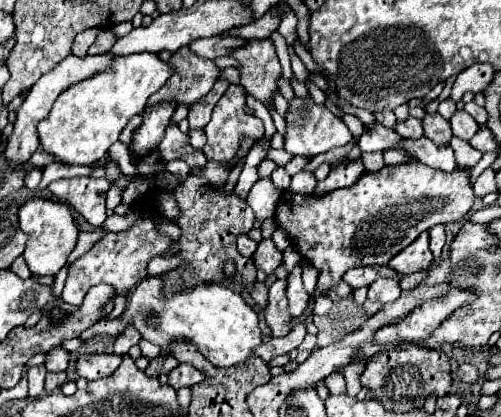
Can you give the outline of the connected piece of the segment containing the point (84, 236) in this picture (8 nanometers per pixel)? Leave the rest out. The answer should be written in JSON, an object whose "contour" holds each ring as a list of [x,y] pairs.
{"contour":[[[101,227],[99,229],[95,229],[95,231],[85,231],[85,233],[79,233],[79,241],[77,241],[77,247],[75,247],[75,251],[69,255],[69,263],[73,263],[75,259],[79,259],[83,253],[87,253],[91,247],[93,247],[93,243],[95,241],[99,241],[103,235],[107,235],[107,231],[103,231]]]}

